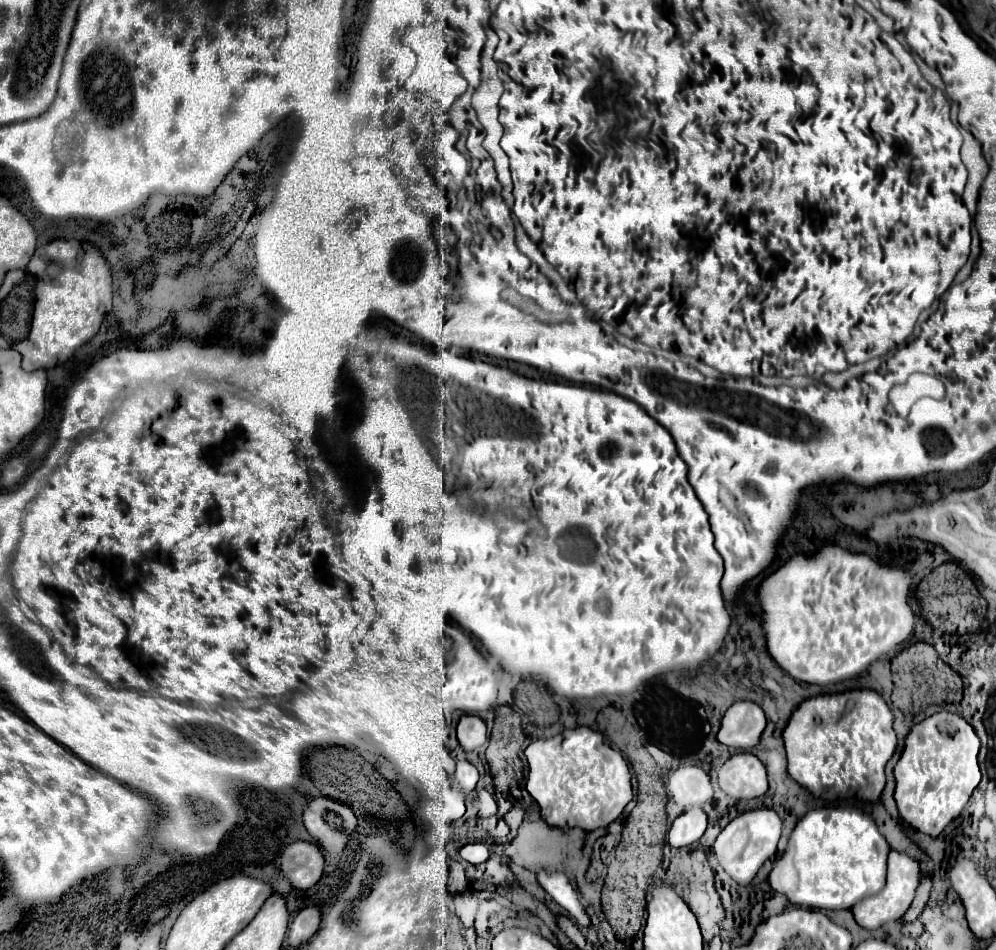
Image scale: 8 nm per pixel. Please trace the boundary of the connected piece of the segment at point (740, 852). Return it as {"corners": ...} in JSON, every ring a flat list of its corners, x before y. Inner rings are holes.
{"corners":[[758,808,758,810,748,810,738,814,716,838,714,842,714,852,724,866,724,870,742,886,750,884,752,878,756,876,758,868,766,862,776,852,778,840,782,834,782,818,770,810,770,808]]}

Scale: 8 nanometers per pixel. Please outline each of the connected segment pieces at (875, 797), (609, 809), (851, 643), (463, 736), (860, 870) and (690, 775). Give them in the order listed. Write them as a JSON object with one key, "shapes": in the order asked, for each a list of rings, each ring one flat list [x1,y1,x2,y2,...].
{"shapes":[[[846,690,838,694,822,694,816,698,806,698,790,716,782,738,788,756,788,774,810,790,816,798,824,800,844,800,858,798,862,802,880,802,880,794,886,786,886,762,896,750,896,734,892,728,892,710,886,700,874,690]],[[578,726,552,738,536,740,524,750,524,756,528,760,526,790,538,802,540,814,550,826,578,826,586,832,606,828,634,798,632,774,624,756,610,748,604,736,592,728]],[[828,544,822,546,820,550,816,550,812,556,804,556,804,554,794,554,788,558,788,562,784,562,776,572,768,574,760,588,758,588,758,600,760,600,760,608,762,608,762,630,764,630,764,638,766,638,766,650,768,654,774,658,774,662,788,672,798,683,816,684,824,686,834,684,834,682,842,682,842,680,850,680,856,678,860,672,864,672,874,660,878,660,880,656,888,654,897,646,902,644,916,626,916,614,910,606,910,584,912,584,912,574,910,570,904,570,900,566,888,566,888,564,880,564,874,558,870,558,868,554,852,554,840,546]],[[466,714,458,722,458,742,466,752,472,752,480,748,488,740,488,730,486,724,480,716]],[[826,806,804,814,796,824,784,856,770,872,770,886,792,904,820,910,852,908,862,898,878,894,886,884,890,844,878,832,872,816,854,806]],[[682,766,666,778,666,790,670,800,682,808,702,806,714,794,714,784,710,776,698,766]]]}

